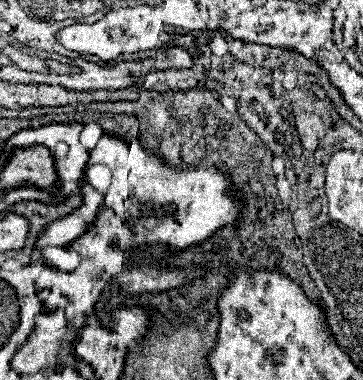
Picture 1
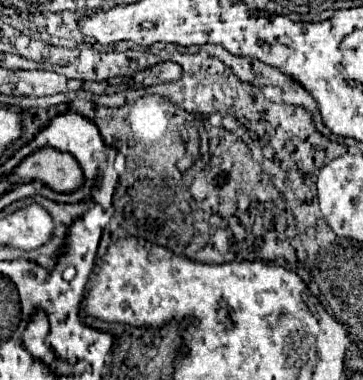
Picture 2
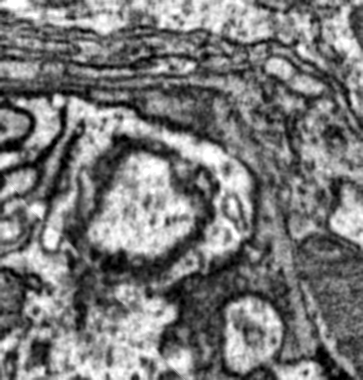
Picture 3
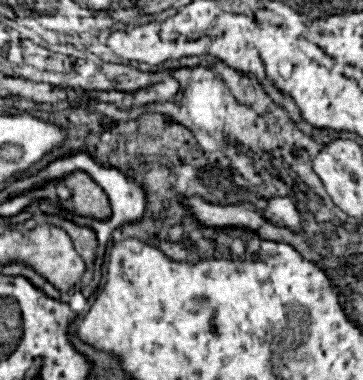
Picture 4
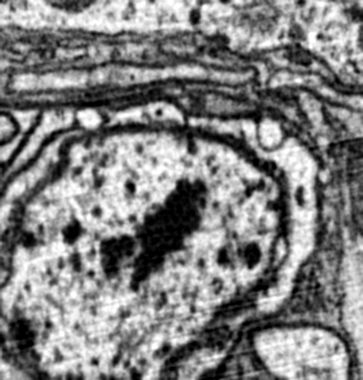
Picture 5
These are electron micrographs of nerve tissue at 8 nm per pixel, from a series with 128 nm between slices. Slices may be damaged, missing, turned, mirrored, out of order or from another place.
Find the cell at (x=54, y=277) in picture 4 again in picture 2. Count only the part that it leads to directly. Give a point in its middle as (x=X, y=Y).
(x=31, y=227)

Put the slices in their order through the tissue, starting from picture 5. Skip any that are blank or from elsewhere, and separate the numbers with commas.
5, 3, 1, 2, 4

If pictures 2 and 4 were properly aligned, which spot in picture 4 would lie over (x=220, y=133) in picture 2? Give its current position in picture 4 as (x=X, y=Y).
(x=219, y=154)

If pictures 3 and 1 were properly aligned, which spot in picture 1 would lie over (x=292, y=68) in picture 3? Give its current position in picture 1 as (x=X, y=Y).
(x=303, y=66)

